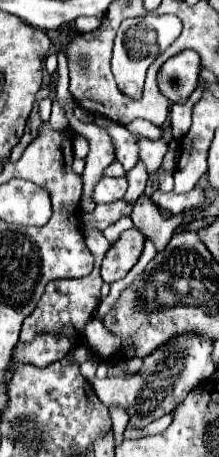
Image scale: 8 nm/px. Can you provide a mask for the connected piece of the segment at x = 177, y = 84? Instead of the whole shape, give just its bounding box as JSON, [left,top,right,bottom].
[157,51,199,103]

